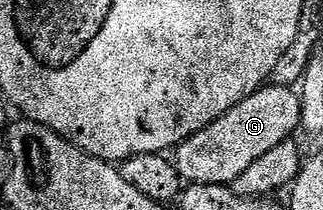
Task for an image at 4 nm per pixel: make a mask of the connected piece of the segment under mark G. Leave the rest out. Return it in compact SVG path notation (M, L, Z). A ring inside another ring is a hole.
M267 84L257 93L244 98L223 117L216 118L207 129L201 129L194 137L177 146L176 164L178 176L183 182L231 186L256 159L291 140L289 137L294 129L296 133L301 123L301 99L288 86L274 84Z

